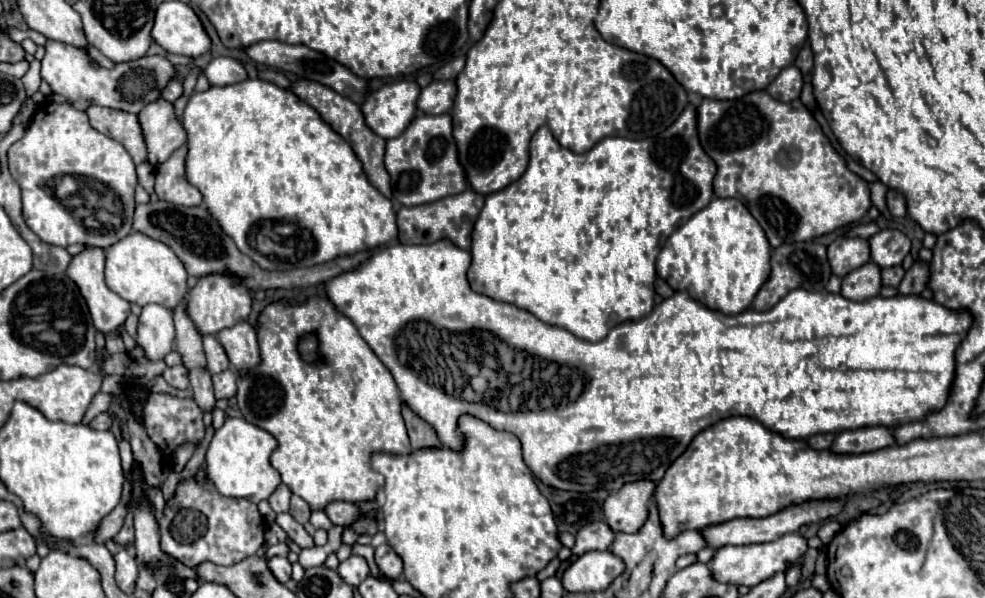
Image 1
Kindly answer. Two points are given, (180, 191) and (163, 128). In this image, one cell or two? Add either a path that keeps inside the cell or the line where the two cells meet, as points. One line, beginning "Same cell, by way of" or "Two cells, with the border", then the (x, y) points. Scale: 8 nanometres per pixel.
Two cells, with the border (156, 167), (159, 167), (161, 164), (163, 164), (163, 162), (166, 162), (173, 155), (173, 152), (176, 152), (180, 147), (185, 146)

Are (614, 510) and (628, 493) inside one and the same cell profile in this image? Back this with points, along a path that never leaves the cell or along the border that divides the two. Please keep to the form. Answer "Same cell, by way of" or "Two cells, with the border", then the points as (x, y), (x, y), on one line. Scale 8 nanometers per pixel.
Same cell, by way of (623, 503)

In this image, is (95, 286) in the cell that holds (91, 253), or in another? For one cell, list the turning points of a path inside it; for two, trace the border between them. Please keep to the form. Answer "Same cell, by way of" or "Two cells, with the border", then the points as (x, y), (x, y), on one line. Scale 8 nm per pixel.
Same cell, by way of (86, 271)

